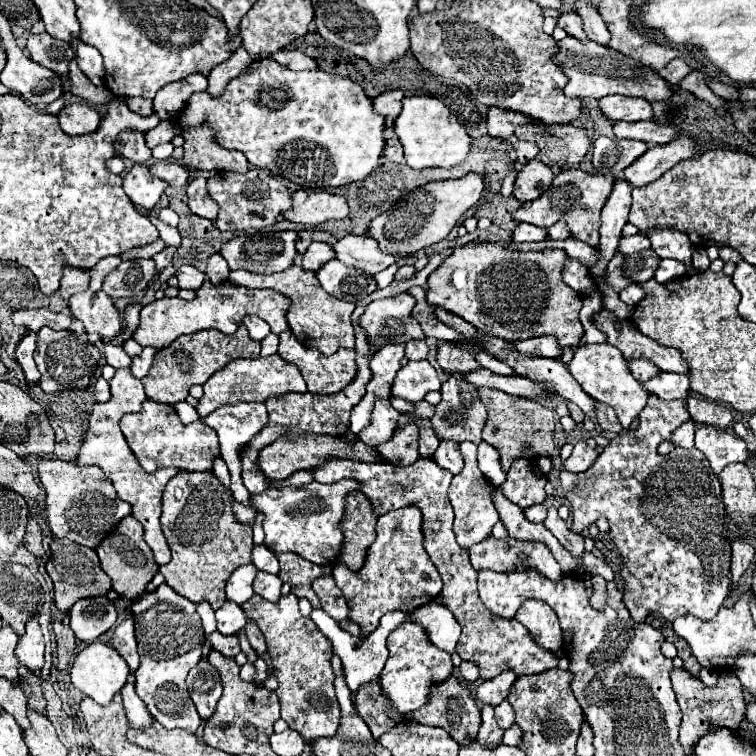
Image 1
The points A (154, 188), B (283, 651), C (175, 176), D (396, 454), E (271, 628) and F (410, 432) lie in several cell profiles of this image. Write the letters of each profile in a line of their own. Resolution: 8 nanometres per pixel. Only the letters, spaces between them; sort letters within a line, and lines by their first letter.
A
B E
C
D F

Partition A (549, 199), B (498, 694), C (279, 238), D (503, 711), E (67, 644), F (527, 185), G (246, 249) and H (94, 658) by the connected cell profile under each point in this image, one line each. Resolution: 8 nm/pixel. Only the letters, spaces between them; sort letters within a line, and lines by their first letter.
A
B
C G
D
E
F
H

